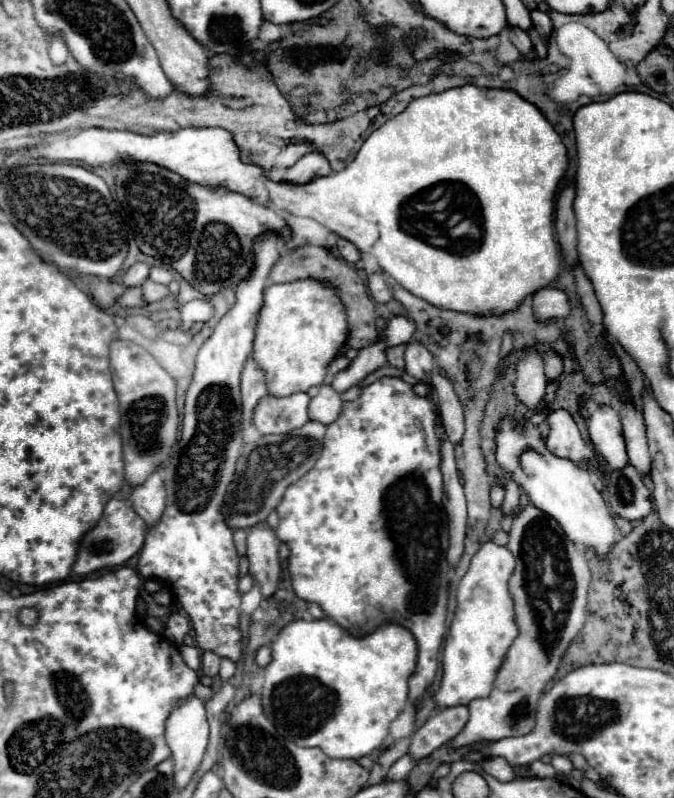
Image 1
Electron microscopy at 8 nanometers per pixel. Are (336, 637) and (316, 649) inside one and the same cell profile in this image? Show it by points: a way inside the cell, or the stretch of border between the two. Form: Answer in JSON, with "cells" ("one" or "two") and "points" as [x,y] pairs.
{"cells":"one","points":[[319,627]]}

